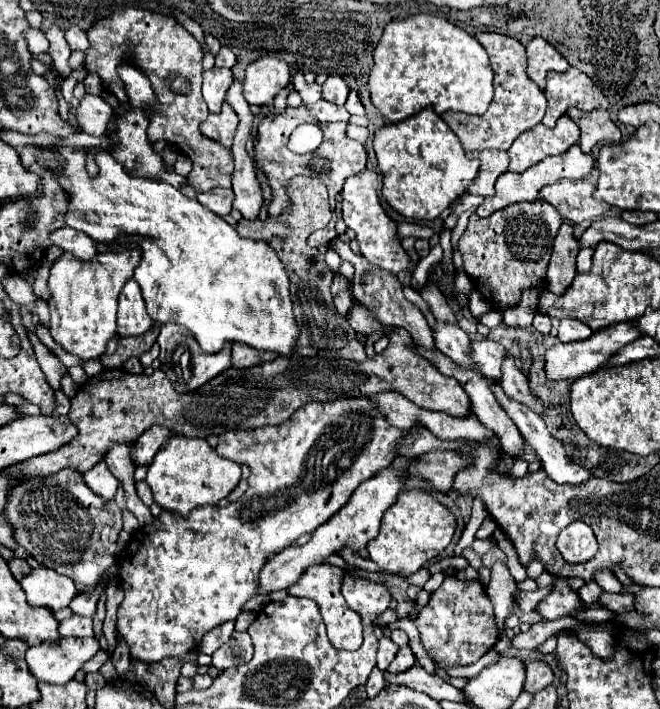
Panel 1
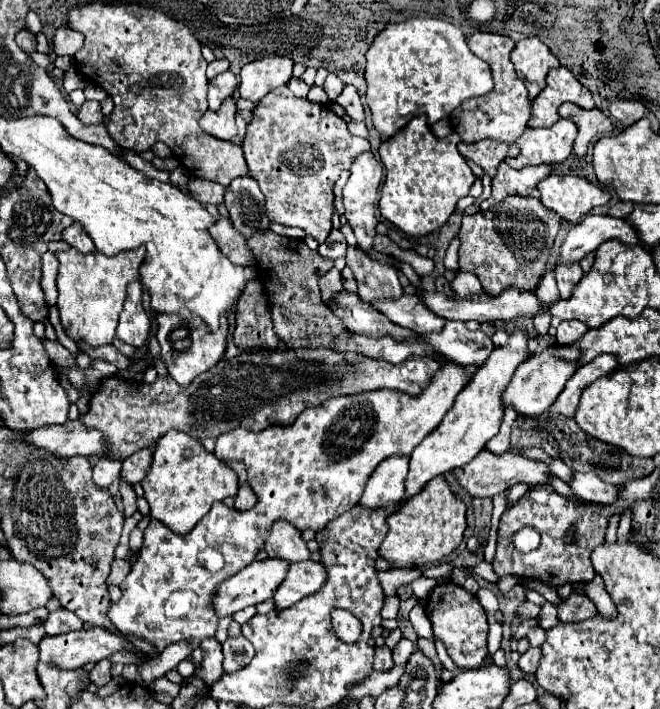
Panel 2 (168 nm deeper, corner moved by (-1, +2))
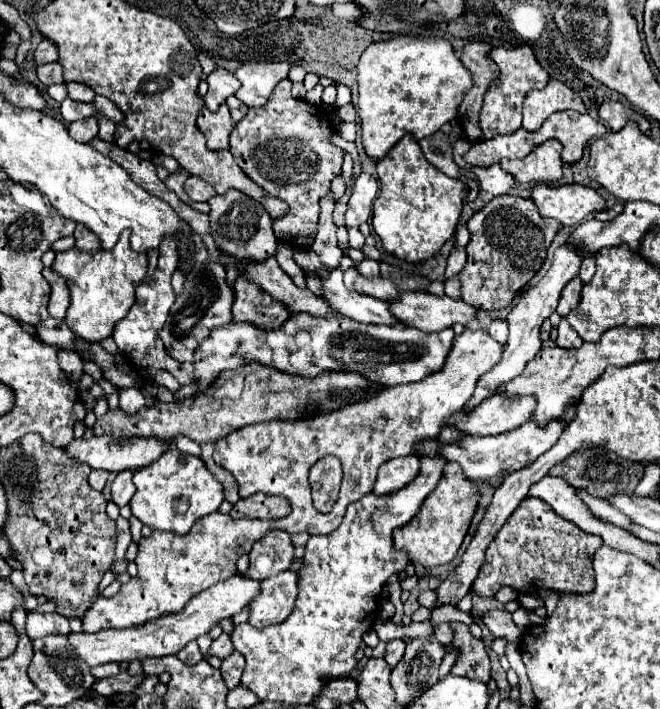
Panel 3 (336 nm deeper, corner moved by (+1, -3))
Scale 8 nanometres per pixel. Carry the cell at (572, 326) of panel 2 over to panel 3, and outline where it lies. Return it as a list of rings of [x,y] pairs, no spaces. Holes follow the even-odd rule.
[[[561,319],[559,323],[559,337],[557,337],[557,345],[561,345],[563,349],[577,349],[583,345],[583,339],[577,335],[577,331],[569,325],[567,319]]]

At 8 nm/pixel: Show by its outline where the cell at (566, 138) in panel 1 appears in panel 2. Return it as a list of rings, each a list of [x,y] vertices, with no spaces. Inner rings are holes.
[[[561,118],[557,124],[549,128],[529,128],[517,140],[519,156],[505,158],[505,162],[513,168],[525,168],[535,164],[561,164],[573,148],[577,134],[577,126]]]

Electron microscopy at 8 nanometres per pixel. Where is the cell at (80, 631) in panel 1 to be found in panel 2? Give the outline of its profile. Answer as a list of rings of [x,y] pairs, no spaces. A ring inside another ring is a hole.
[[[59,608],[57,612],[51,612],[49,618],[45,620],[45,632],[51,636],[79,630],[79,628],[83,628],[83,620],[77,614],[71,614],[69,610],[63,610],[63,608]]]

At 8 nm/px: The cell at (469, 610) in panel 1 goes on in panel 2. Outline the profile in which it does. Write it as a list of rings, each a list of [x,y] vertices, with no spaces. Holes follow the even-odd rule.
[[[455,582],[439,584],[433,588],[433,592],[427,598],[425,614],[431,620],[433,634],[443,640],[447,654],[459,668],[479,668],[481,666],[483,658],[487,656],[489,622],[475,594],[467,592],[463,586],[457,586]]]

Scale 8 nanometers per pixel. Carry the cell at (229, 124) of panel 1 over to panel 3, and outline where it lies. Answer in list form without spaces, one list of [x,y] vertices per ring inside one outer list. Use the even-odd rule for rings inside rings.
[[[223,103],[215,113],[209,111],[207,107],[201,109],[201,115],[197,117],[197,127],[207,139],[207,147],[211,151],[221,151],[229,147],[229,135],[235,127],[229,107]]]

